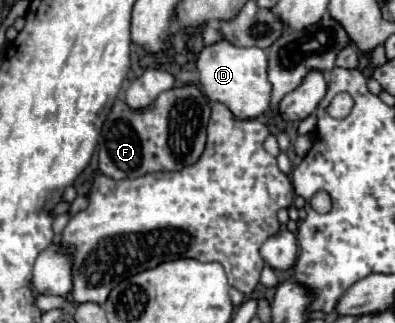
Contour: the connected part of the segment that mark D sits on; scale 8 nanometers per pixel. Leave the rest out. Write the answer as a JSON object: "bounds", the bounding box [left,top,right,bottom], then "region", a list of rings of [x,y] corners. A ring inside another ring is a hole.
{"bounds":[196,40,272,118],"region":[[[220,40],[200,52],[196,66],[204,94],[226,104],[236,118],[258,118],[268,110],[272,88],[268,82],[268,56],[262,48],[236,48],[228,40]]]}

